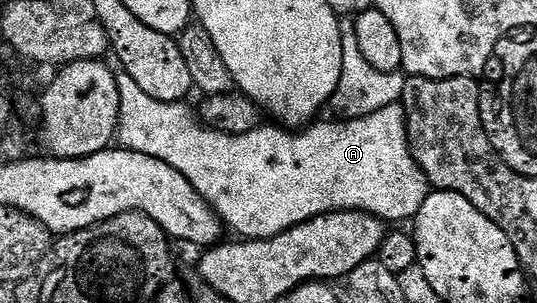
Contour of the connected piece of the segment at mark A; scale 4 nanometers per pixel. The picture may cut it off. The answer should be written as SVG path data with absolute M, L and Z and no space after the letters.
M122 73L117 79L117 87L121 97L121 119L117 122L120 145L124 149L143 152L147 156L155 156L155 160L163 160L167 164L171 164L171 168L175 168L175 172L182 174L195 188L195 192L199 196L203 196L203 200L212 206L214 214L221 219L222 223L228 229L230 226L237 233L234 235L240 236L242 239L267 239L275 237L277 234L285 233L289 229L311 221L315 217L321 217L327 213L335 213L337 210L361 211L373 214L386 224L392 224L392 222L397 222L393 224L405 224L401 222L407 221L408 218L409 221L416 219L419 208L423 208L423 200L427 200L427 196L431 193L427 176L421 171L417 161L414 160L413 153L409 147L409 137L405 127L405 108L401 102L391 104L387 108L379 108L379 112L371 112L371 116L363 116L362 118L332 120L333 122L317 120L304 128L298 129L296 132L290 132L285 128L278 128L273 124L263 124L258 130L252 130L246 134L224 134L218 130L210 130L208 126L198 121L194 111L192 114L185 102L164 102L163 100L155 100L151 96L147 96L147 92L143 92L143 88L139 88L139 84L135 84L135 80L131 80L131 76Z

